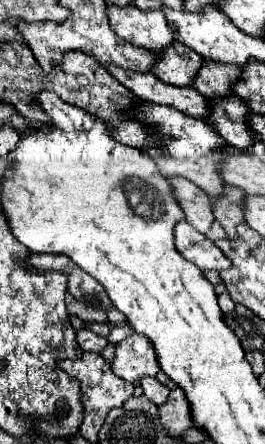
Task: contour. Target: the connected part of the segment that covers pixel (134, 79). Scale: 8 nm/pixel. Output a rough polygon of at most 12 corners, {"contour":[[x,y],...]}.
{"contour":[[106,67],[136,97],[208,119],[210,101],[194,87]]}

